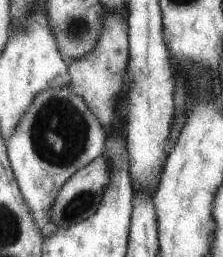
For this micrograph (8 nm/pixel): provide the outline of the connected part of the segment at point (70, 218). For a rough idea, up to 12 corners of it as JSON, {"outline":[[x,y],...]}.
{"outline":[[99,155],[67,179],[49,221],[69,228],[97,210],[107,185]]}

